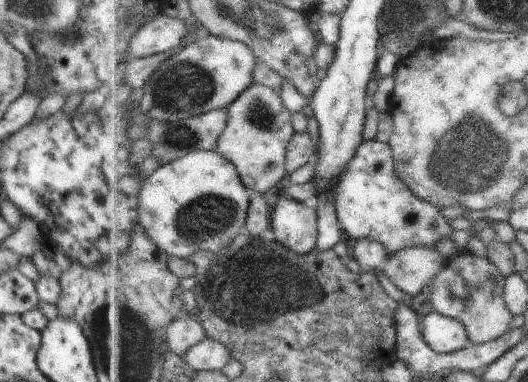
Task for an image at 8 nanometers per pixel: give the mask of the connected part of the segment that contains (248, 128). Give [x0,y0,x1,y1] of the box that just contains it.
[217,82,297,194]

